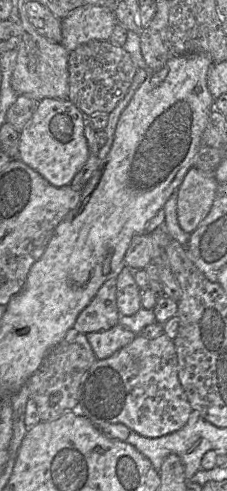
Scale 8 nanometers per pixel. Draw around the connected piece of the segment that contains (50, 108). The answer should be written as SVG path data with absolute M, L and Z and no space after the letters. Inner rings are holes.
M42 99L38 102L30 122L21 132L19 159L53 186L70 185L90 155L84 135L85 118L86 116L68 99Z

